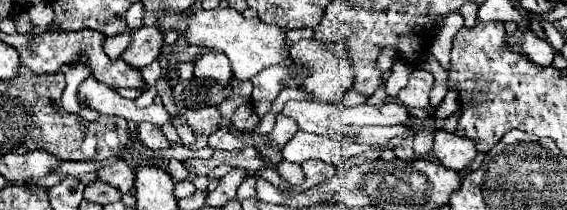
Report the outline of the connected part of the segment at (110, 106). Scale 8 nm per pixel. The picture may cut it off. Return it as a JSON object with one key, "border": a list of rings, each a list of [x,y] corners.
{"border":[[[87,76],[79,90],[77,90],[77,100],[85,108],[91,108],[99,114],[105,116],[121,116],[129,122],[153,122],[153,124],[165,124],[171,122],[171,116],[167,114],[165,106],[151,104],[149,108],[137,108],[135,100],[127,100],[119,96],[113,88],[105,86],[103,82],[97,82],[93,76]]]}

